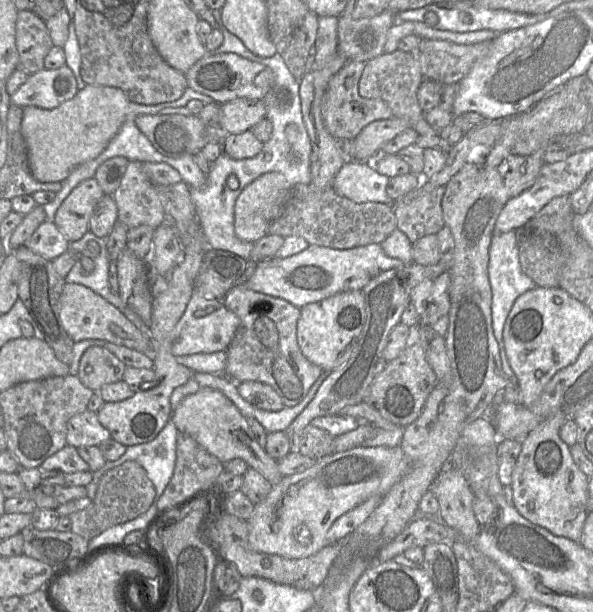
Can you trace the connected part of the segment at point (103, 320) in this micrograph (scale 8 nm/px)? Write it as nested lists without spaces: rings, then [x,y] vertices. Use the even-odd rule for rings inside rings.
[[[65,282],[60,297],[59,316],[64,330],[75,343],[100,339],[144,353],[153,361],[156,357],[148,335],[141,332],[120,309],[84,285]]]

